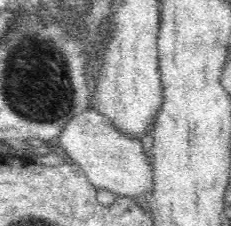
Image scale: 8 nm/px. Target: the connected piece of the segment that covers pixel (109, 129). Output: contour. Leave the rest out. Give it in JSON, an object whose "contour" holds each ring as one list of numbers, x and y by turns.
{"contour":[[88,109,79,115,75,115,61,131,59,135,58,151,62,152,68,161,75,162,83,168,89,181,98,189,111,191,115,196,129,197,132,200,149,200,153,193,153,166,149,157,143,151,143,145,139,138,129,136,121,132,107,116,95,109]]}

